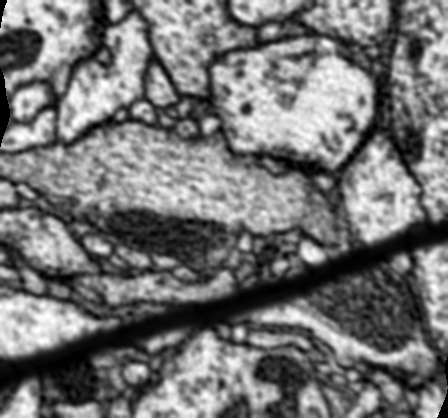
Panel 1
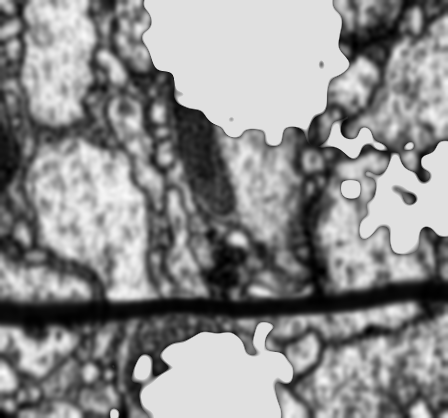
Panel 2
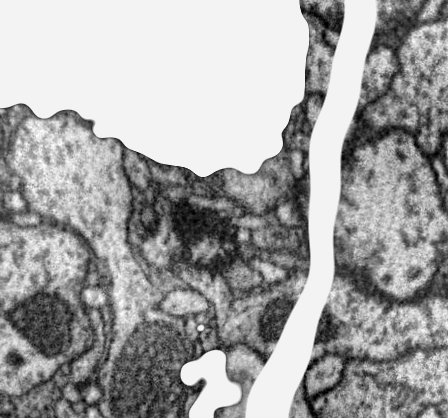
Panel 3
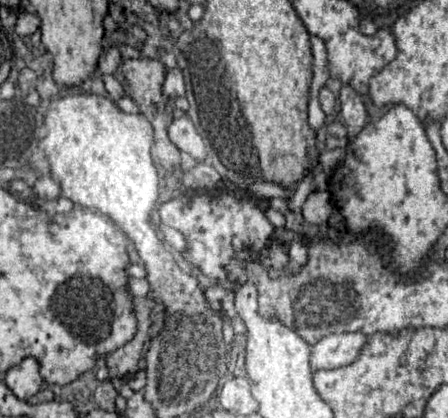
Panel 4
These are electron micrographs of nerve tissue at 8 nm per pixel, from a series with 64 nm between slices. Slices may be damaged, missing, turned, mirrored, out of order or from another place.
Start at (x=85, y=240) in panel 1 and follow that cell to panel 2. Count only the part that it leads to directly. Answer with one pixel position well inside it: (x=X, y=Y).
(x=158, y=114)

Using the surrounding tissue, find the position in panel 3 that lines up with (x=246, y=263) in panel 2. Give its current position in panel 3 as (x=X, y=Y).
(x=237, y=241)

